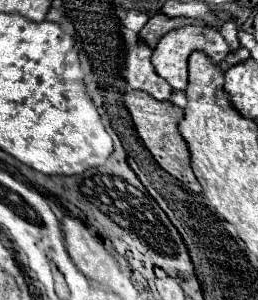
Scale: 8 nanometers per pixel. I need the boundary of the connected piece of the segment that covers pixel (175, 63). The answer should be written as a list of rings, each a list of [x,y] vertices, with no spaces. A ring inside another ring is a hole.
[[[187,25],[181,29],[173,29],[167,35],[163,35],[163,39],[157,43],[151,63],[155,67],[155,71],[177,91],[183,91],[187,85],[187,59],[193,51],[205,51],[207,57],[215,63],[221,65],[229,53],[229,45],[225,43],[225,39],[221,37],[219,31],[211,29],[211,27],[195,27],[195,25]]]

